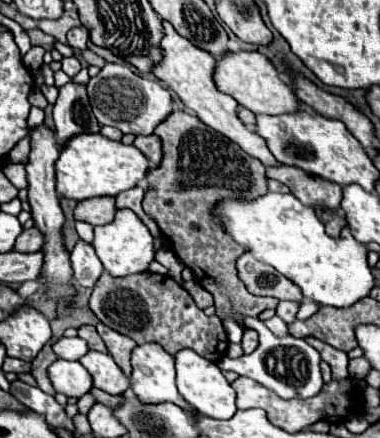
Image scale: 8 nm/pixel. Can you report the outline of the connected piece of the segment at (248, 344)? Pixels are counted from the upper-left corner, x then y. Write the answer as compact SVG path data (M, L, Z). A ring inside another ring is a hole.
M245 330L243 332L243 342L241 342L241 346L243 346L243 352L245 354L251 354L257 346L259 346L259 340L257 340L257 334L255 334L255 330Z

